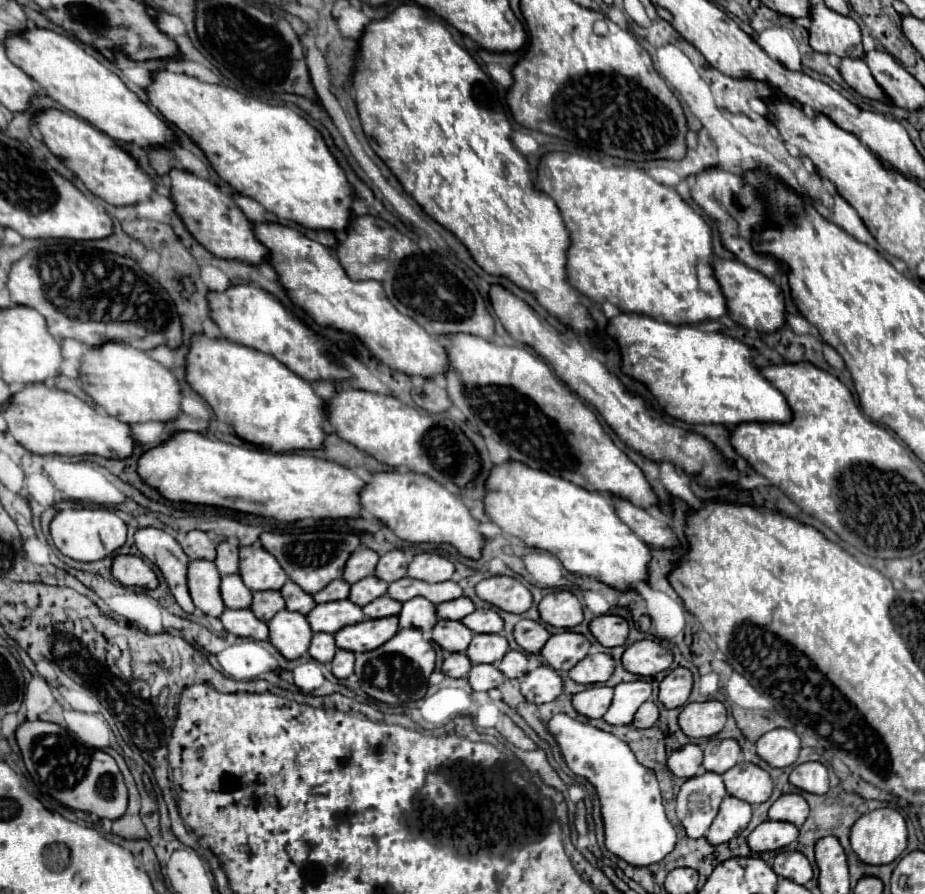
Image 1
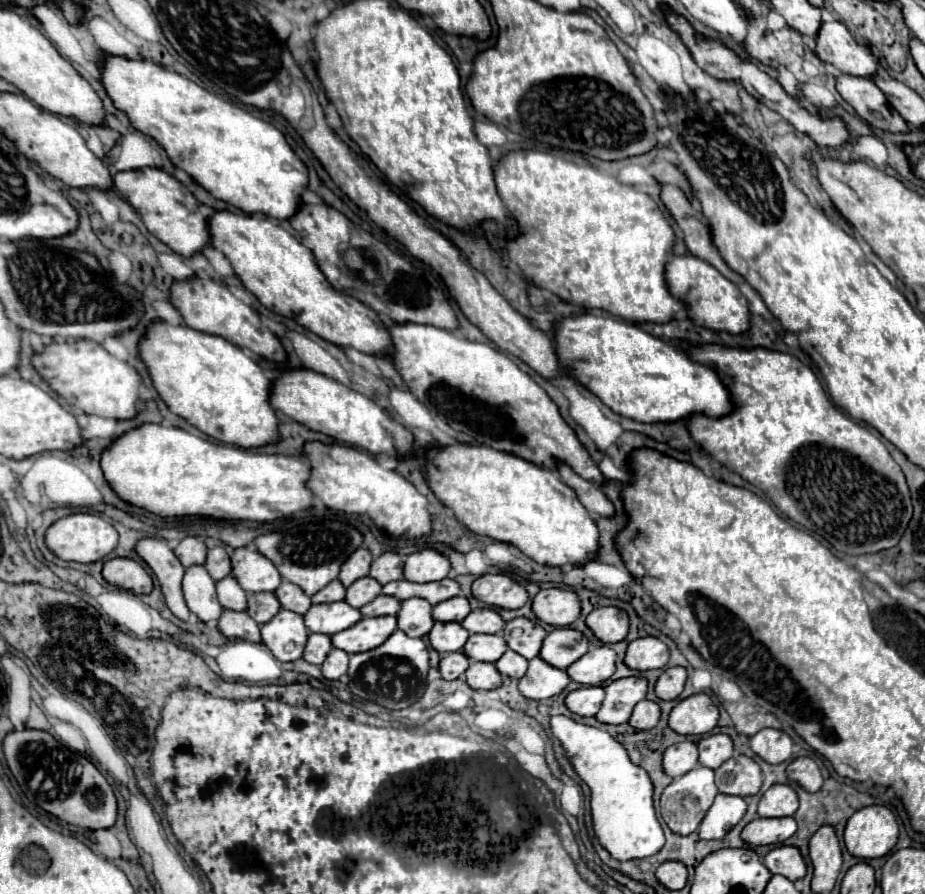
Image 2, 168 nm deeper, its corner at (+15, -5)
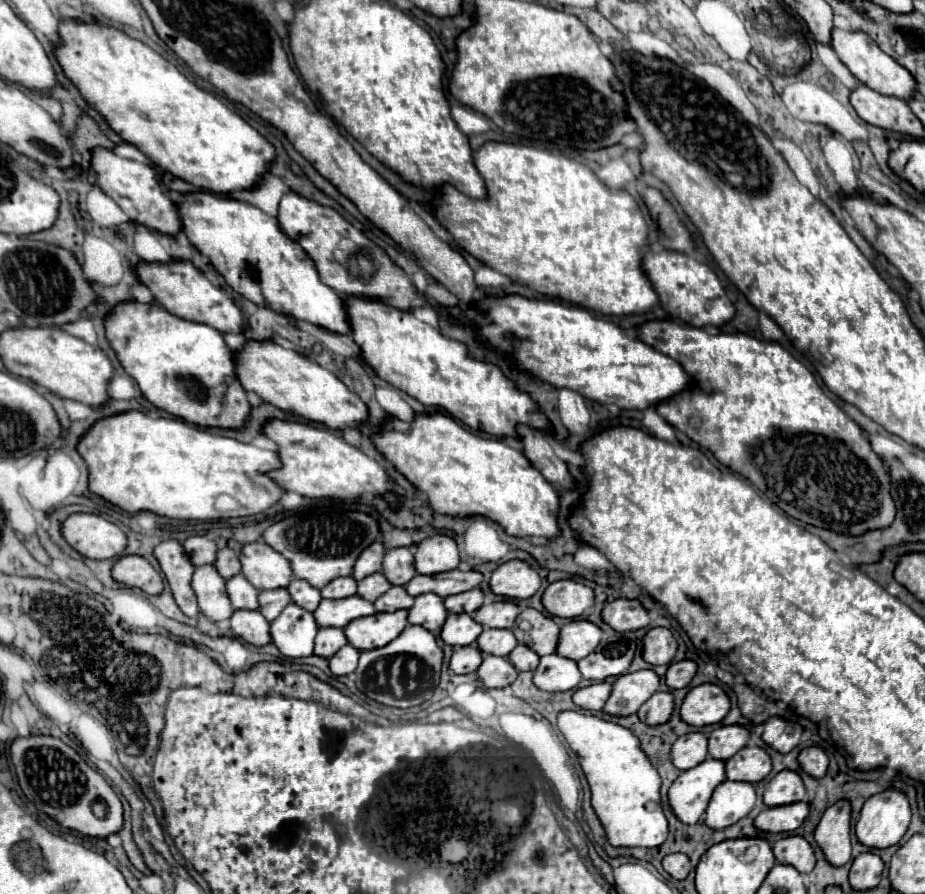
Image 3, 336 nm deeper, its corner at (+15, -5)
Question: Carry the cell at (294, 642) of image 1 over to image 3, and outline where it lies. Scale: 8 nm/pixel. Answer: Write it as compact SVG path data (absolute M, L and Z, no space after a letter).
M294 602L288 604L282 614L270 624L272 642L288 658L312 656L316 632L318 624L314 614Z

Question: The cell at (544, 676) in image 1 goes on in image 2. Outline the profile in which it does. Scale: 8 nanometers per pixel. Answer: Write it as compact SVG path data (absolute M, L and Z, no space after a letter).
M532 658L524 678L518 680L518 690L528 700L544 700L560 694L570 684L564 670L548 666L542 658Z

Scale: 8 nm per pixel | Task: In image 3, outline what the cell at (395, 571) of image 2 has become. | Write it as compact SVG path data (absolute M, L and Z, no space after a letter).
M392 548L384 556L382 572L388 578L390 584L400 584L406 586L418 572L414 568L414 554L410 548Z

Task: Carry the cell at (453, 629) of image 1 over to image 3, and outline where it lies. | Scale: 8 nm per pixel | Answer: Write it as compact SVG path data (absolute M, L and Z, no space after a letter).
M466 612L450 614L442 626L442 640L452 646L468 646L474 644L476 638L482 634L482 626Z

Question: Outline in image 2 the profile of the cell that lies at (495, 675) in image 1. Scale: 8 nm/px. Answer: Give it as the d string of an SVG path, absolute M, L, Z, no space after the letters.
M470 660L470 666L462 678L472 690L494 690L502 682L502 674L496 670L494 664L476 660Z

